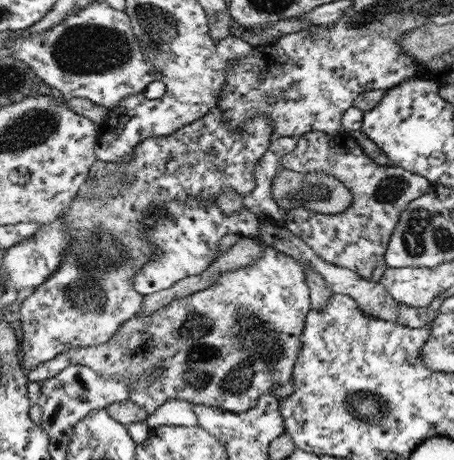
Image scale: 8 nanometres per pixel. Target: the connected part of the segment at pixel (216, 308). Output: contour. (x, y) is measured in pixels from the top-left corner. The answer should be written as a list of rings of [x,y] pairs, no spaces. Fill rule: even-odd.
[[[262,243],[261,246],[263,253],[256,264],[225,272],[204,290],[176,298],[165,308],[162,307],[148,316],[129,319],[102,344],[68,349],[53,360],[38,364],[34,370],[26,373],[27,377],[30,381],[50,378],[62,368],[60,358],[68,358],[75,365],[90,367],[104,380],[119,378],[123,382],[131,382],[133,389],[129,399],[148,414],[172,398],[187,400],[193,405],[215,406],[226,412],[246,412],[254,408],[263,394],[273,393],[279,385],[292,381],[293,369],[302,348],[301,337],[305,321],[312,310],[304,268],[291,256],[268,244]],[[152,367],[162,367],[164,371],[149,385],[145,385],[138,378]]]

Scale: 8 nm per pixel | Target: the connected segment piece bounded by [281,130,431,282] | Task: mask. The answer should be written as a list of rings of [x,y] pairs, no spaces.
[[[346,130],[338,134],[307,132],[299,137],[296,148],[281,158],[281,166],[300,172],[317,170],[332,174],[350,190],[351,203],[344,212],[329,215],[296,207],[285,210],[284,225],[327,263],[350,269],[362,278],[378,282],[387,269],[385,252],[400,220],[400,213],[409,202],[422,196],[430,188],[431,182],[412,170],[392,164],[376,164]]]

